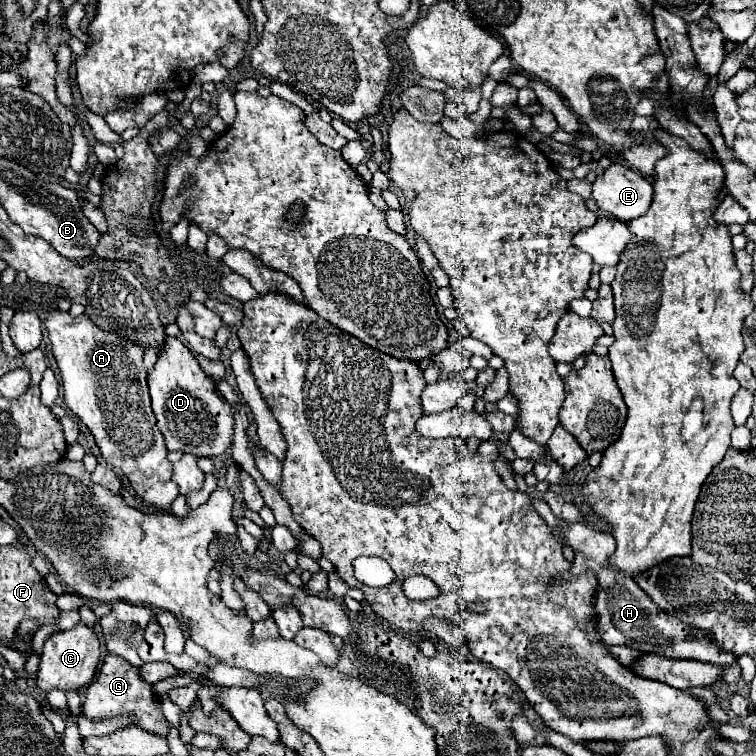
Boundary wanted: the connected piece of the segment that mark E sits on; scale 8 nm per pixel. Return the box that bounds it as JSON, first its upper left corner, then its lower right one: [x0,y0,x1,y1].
[592,163,654,223]

